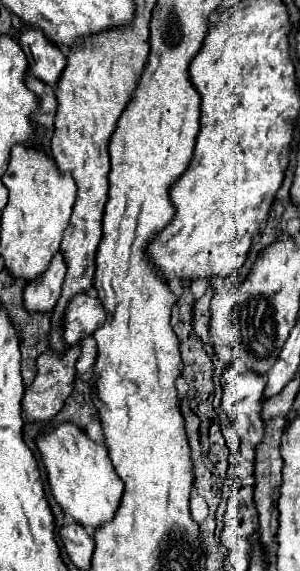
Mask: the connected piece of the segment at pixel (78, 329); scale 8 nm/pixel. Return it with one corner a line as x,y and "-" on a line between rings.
86,293
72,297
72,301
66,305
64,321
62,321
64,341
68,345
76,345
76,341
82,341
84,337
92,335
94,329
102,325
104,317
106,311
100,299
92,299

